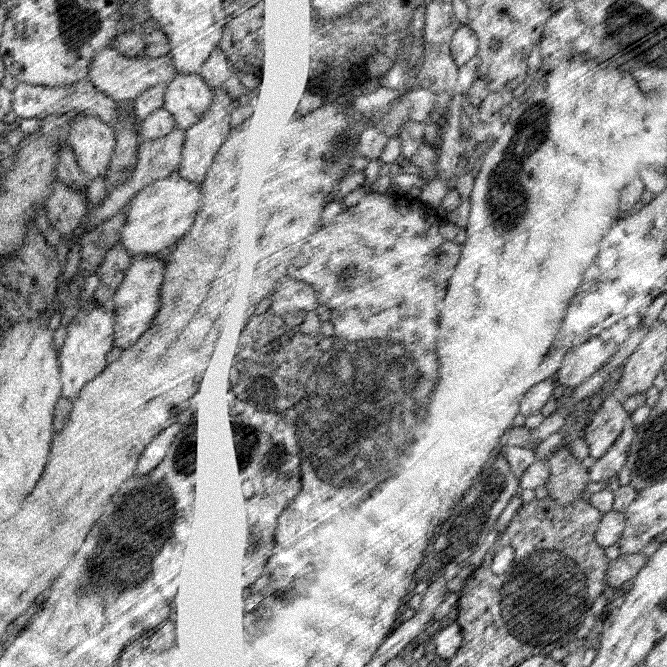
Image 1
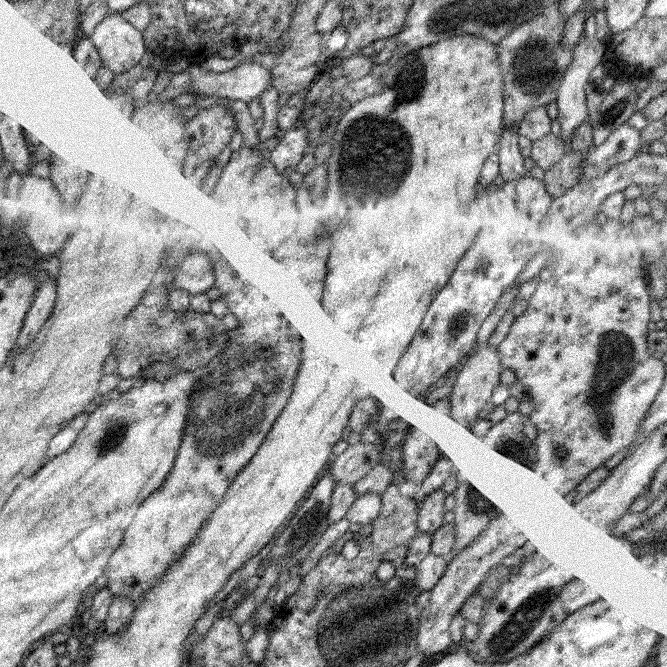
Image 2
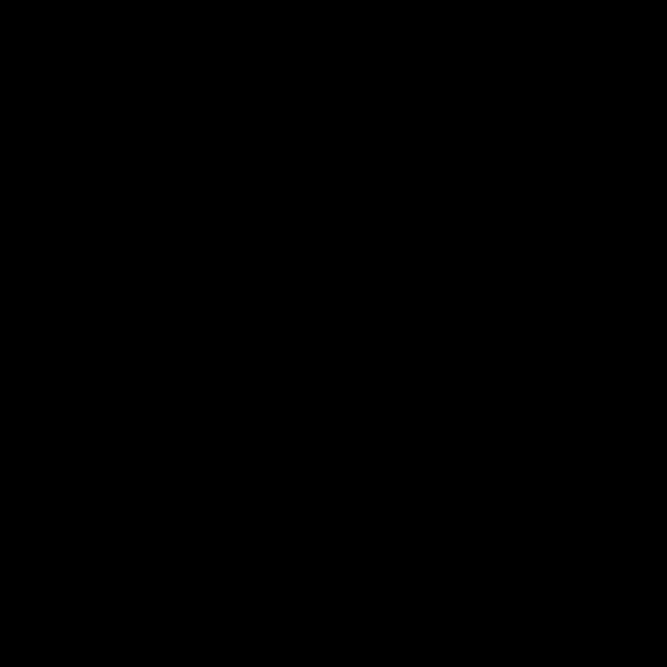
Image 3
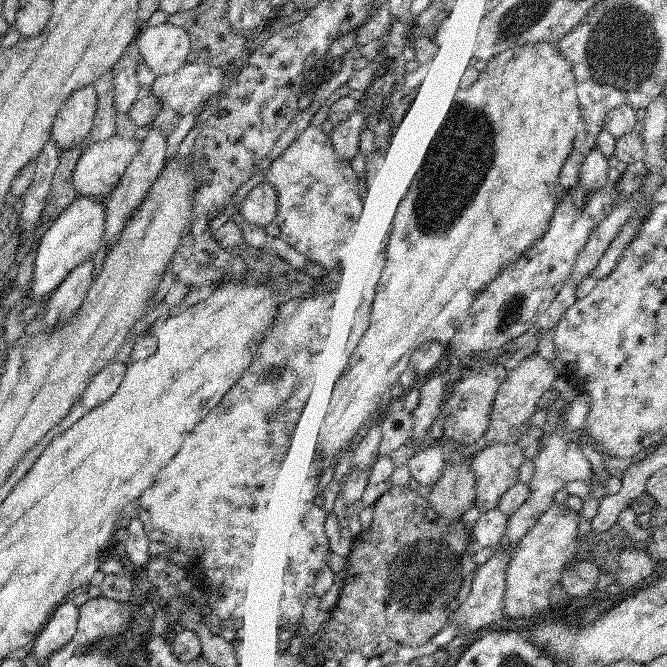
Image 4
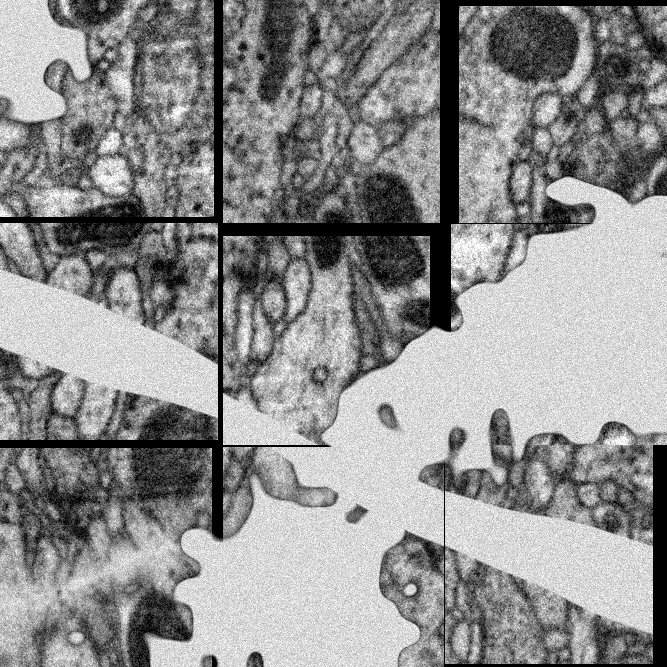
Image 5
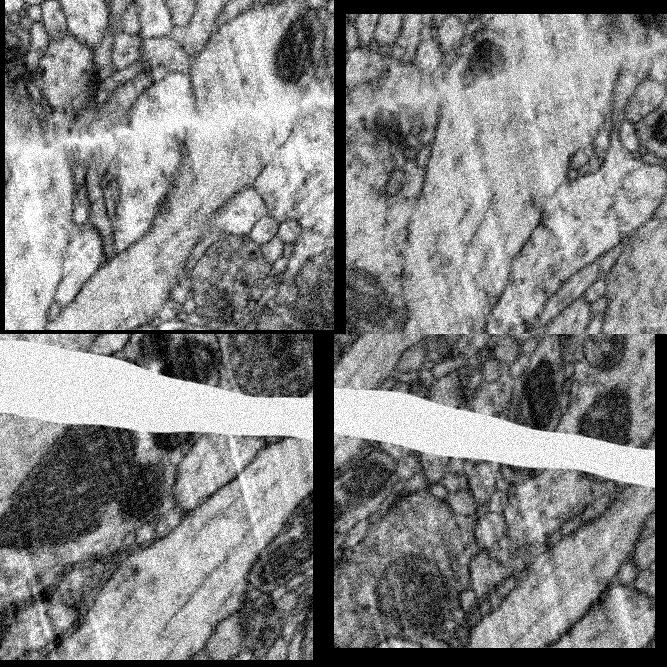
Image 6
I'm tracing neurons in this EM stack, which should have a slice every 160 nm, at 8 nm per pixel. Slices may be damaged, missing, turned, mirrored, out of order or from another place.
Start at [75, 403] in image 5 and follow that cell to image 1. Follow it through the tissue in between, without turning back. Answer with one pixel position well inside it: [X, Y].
[162, 212]

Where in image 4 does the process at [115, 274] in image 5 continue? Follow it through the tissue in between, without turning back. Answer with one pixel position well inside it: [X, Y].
[74, 238]

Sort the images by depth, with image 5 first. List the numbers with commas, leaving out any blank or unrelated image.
5, 4, 2, 1, 6

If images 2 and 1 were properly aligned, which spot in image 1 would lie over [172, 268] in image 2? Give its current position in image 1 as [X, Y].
[286, 286]

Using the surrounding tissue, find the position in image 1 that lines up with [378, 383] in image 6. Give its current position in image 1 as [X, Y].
[494, 436]

